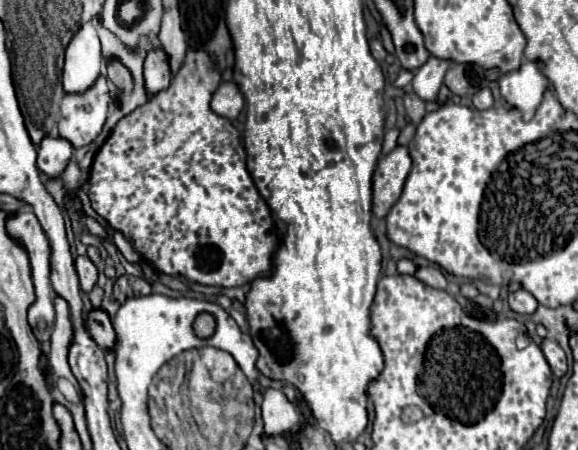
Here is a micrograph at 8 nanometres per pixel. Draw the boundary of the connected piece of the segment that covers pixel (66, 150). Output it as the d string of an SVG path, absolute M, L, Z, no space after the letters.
M43 137L37 147L37 167L47 177L59 177L73 155L73 145L63 137Z

